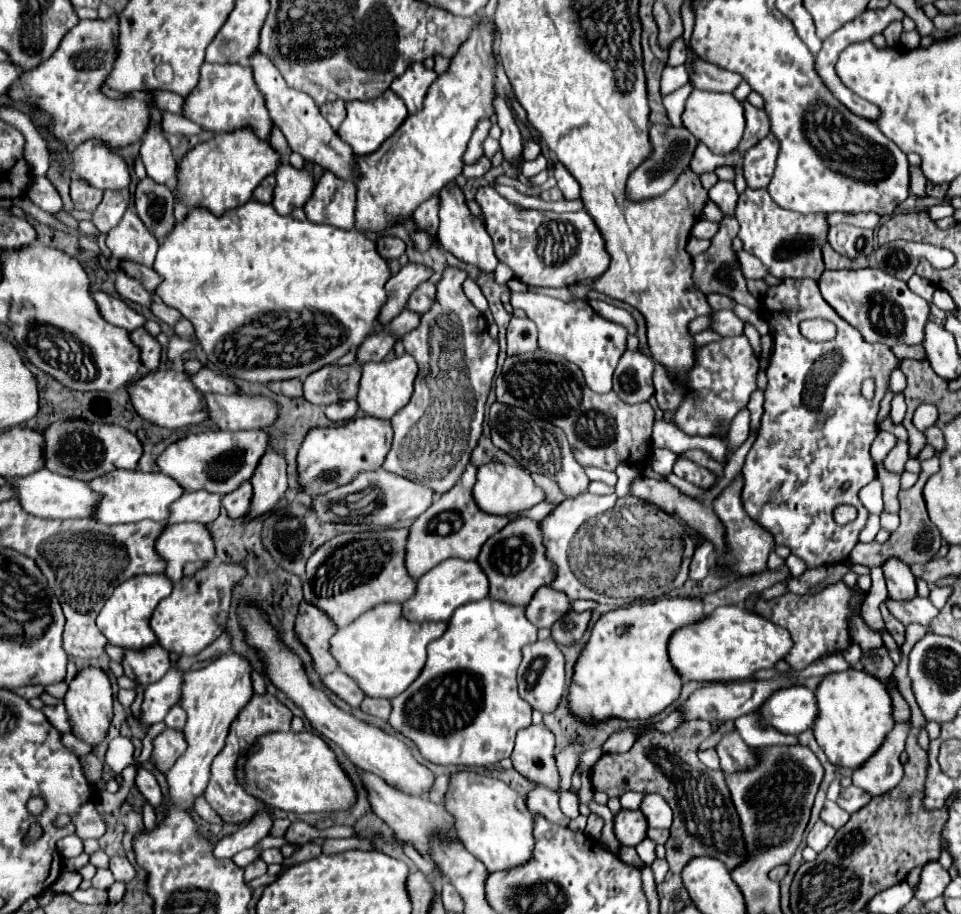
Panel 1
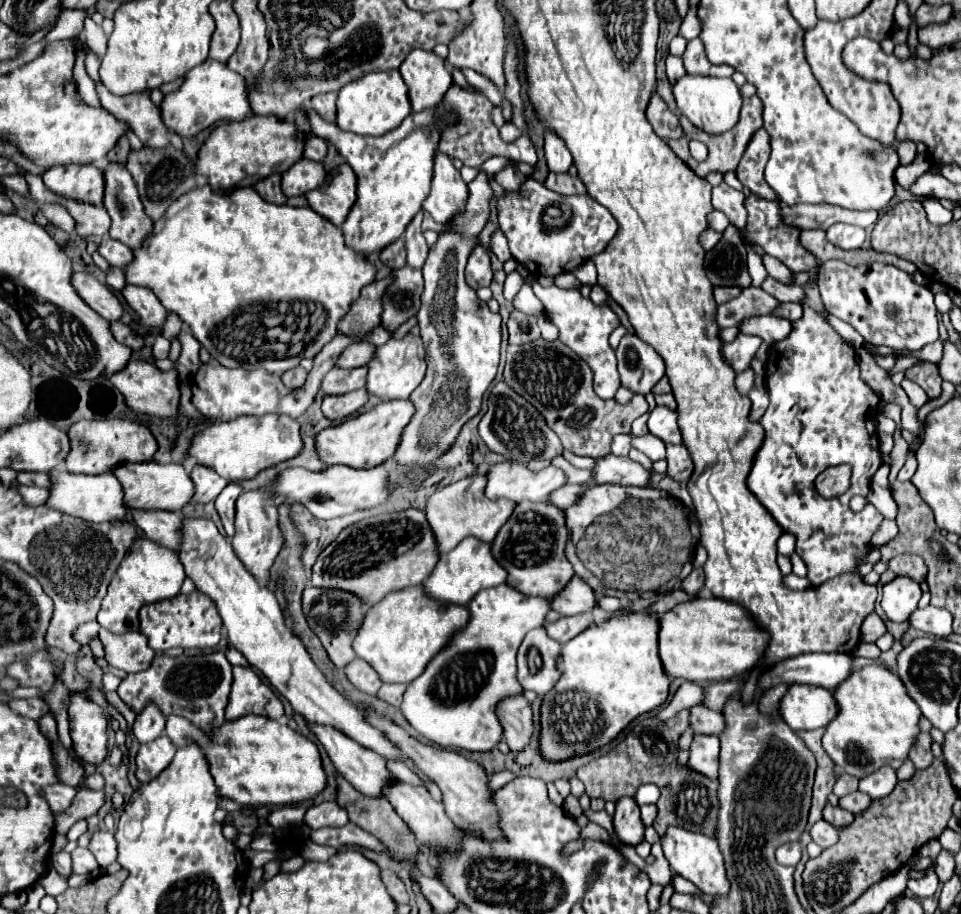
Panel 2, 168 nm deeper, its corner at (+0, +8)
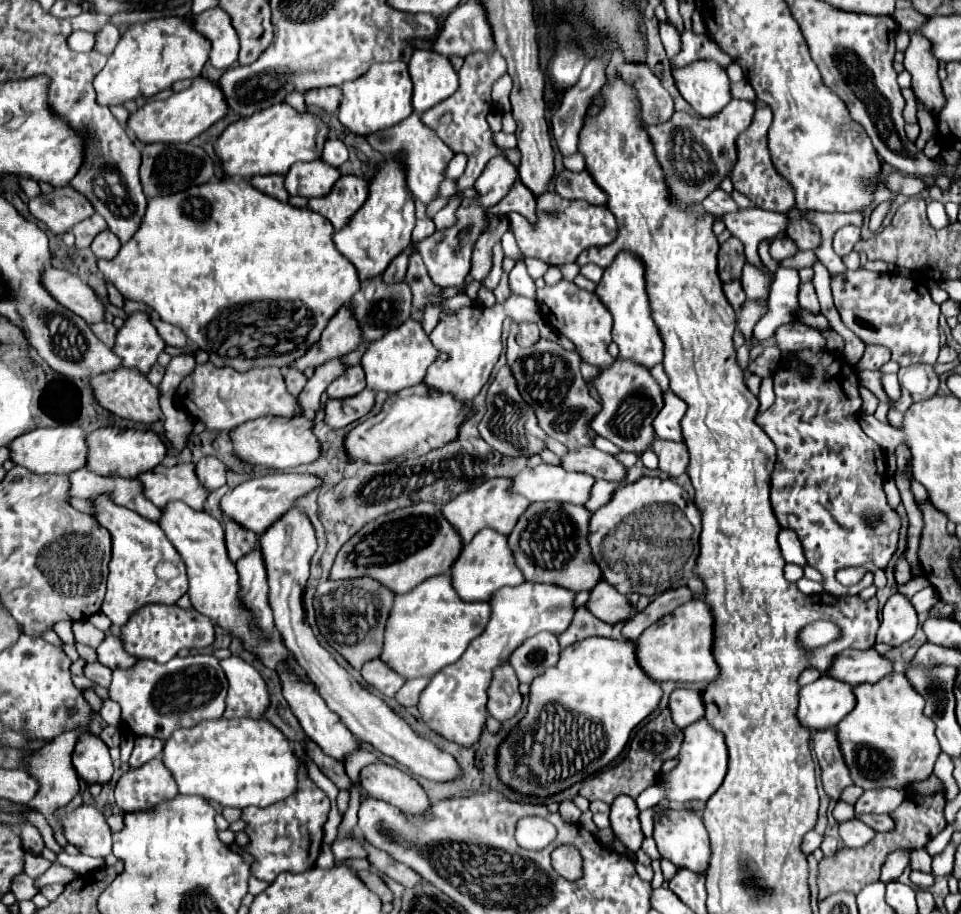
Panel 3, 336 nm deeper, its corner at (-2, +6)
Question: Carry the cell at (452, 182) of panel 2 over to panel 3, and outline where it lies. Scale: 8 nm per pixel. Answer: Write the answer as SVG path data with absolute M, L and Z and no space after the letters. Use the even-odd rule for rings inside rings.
M412 112L406 120L402 120L400 124L380 130L378 134L370 134L368 142L372 148L376 148L382 154L402 154L404 162L406 162L406 184L410 188L410 192L414 194L414 198L418 198L420 202L424 202L426 206L438 198L438 190L442 180L446 178L446 168L450 164L450 160L454 158L454 152L430 130L426 128L418 114Z

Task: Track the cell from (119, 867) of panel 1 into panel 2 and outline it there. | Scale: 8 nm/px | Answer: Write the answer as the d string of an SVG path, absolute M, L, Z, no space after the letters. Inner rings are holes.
M96 830L96 832L90 834L88 850L94 854L94 858L100 864L100 868L110 866L112 862L116 862L116 856L118 856L118 852L116 852L116 840L106 830Z

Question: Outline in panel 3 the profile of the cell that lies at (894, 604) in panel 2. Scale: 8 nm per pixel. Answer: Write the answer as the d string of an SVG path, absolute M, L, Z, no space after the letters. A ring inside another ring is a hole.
M896 592L888 598L888 602L882 608L882 624L876 642L900 646L902 642L914 636L916 626L918 626L918 616L912 602L904 594Z

